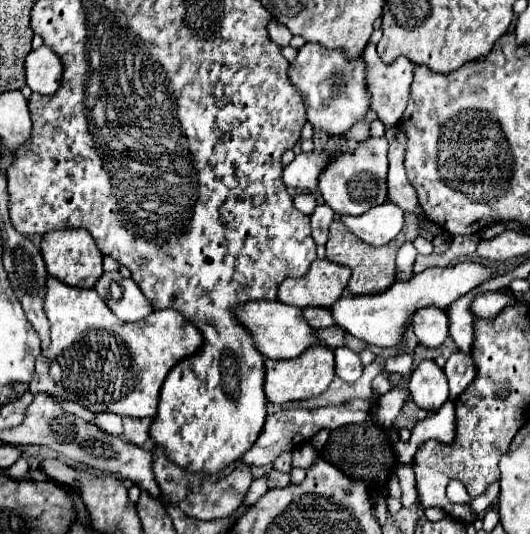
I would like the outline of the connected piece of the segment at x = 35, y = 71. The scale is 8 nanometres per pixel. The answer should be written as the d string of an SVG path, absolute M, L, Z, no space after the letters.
M41 45L39 49L33 49L27 55L25 75L31 91L41 95L53 95L63 79L63 63L53 49Z

